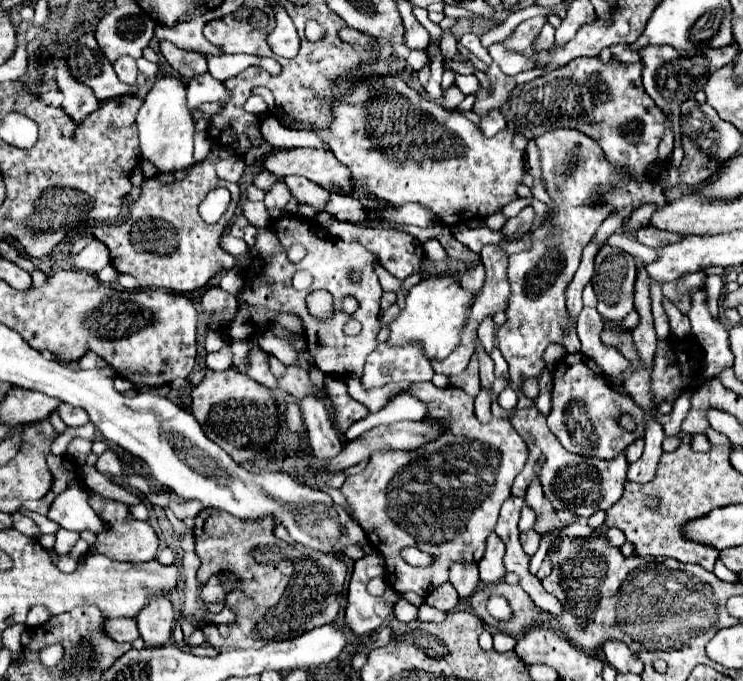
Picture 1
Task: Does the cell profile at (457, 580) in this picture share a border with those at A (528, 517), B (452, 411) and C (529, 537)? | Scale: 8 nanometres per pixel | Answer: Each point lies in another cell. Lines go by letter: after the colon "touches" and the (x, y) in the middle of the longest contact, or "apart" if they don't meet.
A: apart
B: touches (458, 562)
C: apart

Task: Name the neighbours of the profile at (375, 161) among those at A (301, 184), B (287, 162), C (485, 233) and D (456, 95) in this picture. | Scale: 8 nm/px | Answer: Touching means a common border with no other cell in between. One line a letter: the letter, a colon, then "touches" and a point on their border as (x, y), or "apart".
A: apart
B: touches (344, 165)
C: touches (459, 224)
D: touches (446, 107)

